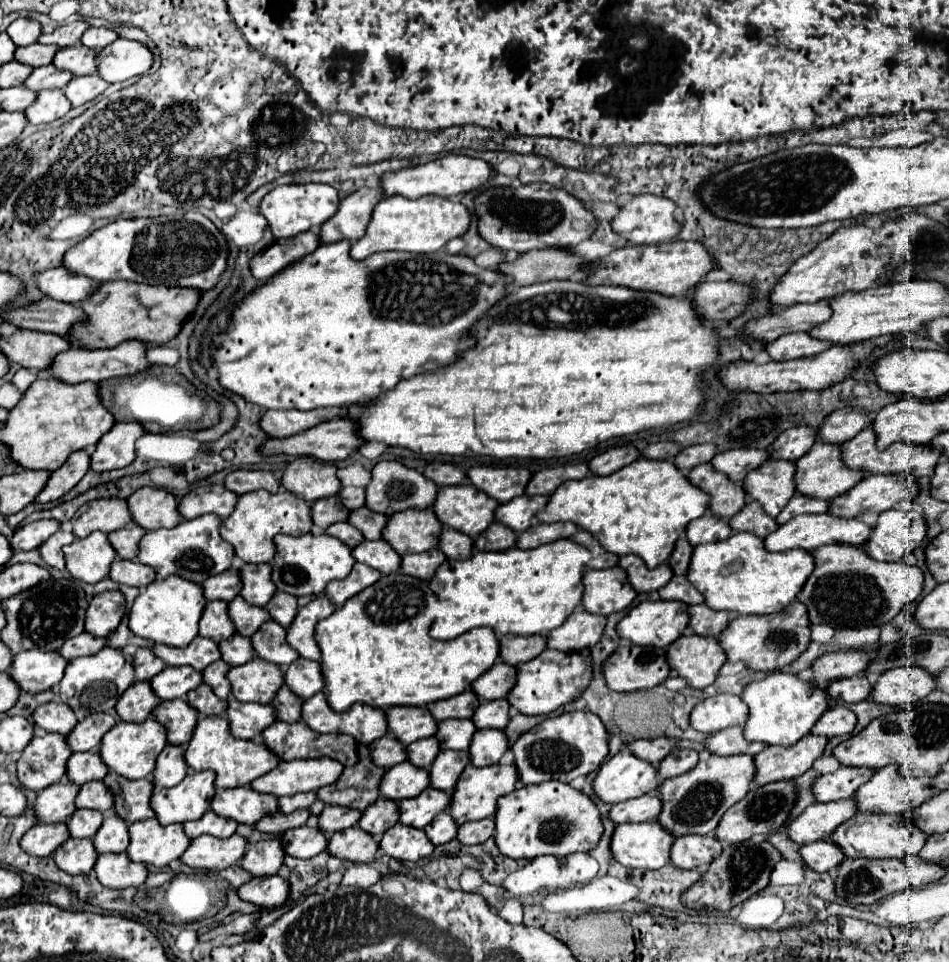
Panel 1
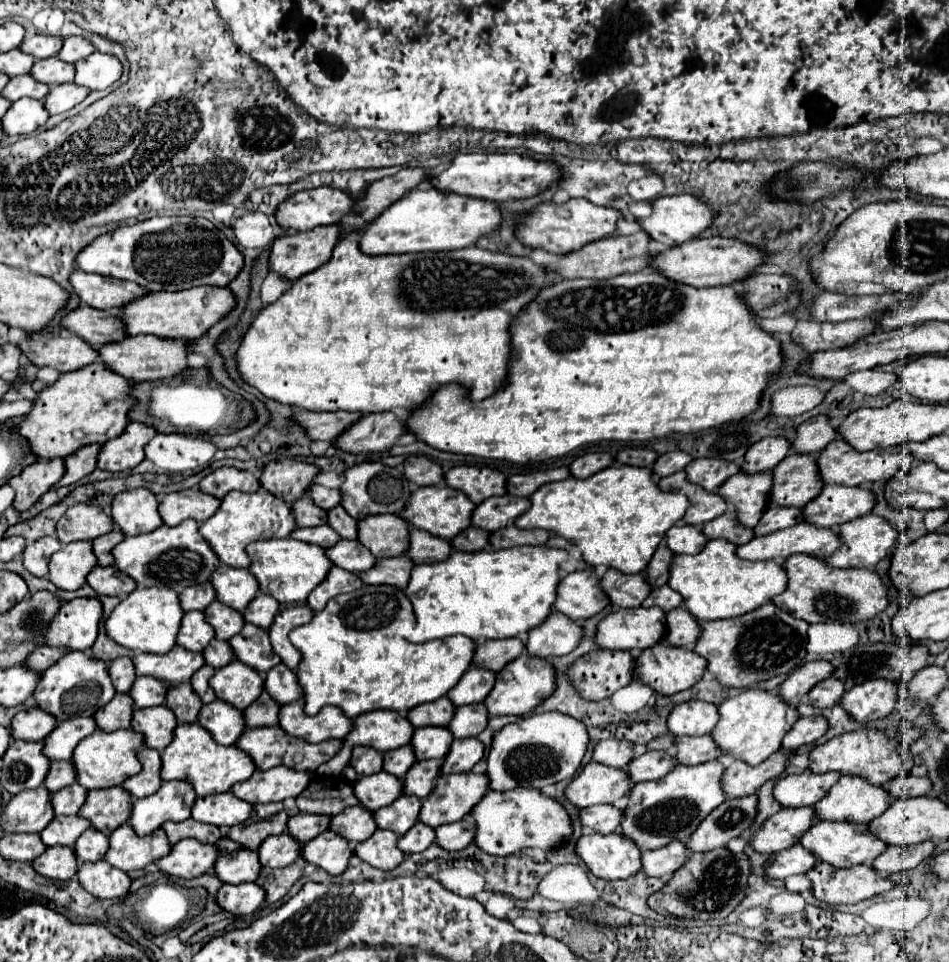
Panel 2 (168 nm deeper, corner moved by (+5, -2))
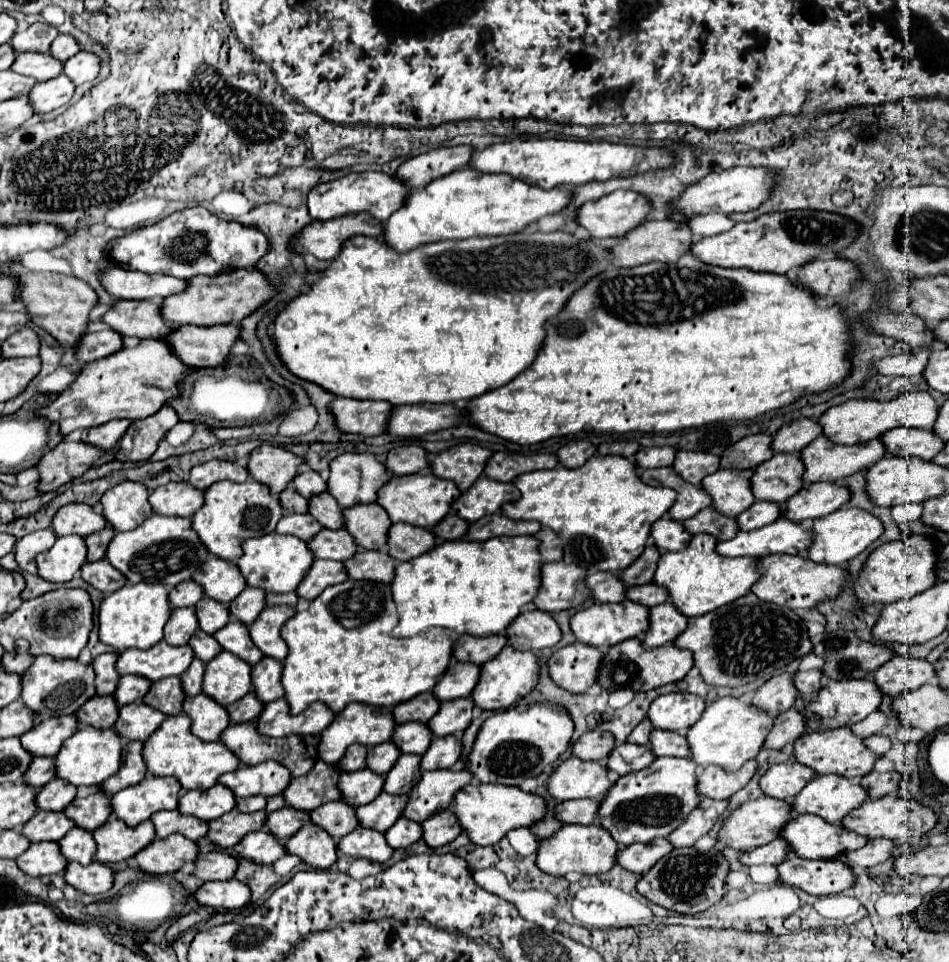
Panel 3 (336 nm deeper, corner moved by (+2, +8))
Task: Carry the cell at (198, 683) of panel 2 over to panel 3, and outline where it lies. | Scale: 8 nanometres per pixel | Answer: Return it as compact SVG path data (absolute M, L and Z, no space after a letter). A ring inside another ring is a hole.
M193 659L193 663L189 665L189 671L185 671L185 675L181 675L183 691L189 697L199 695L203 691L203 675L205 675L205 663L201 659Z

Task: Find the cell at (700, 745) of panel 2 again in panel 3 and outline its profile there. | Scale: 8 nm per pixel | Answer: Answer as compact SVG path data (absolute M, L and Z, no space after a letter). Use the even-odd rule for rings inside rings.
M655 729L651 733L651 749L657 757L671 755L671 757L691 757L691 749L687 737L677 731Z

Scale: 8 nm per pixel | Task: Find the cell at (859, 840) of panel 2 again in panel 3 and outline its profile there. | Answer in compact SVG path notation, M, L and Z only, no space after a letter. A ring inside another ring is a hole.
M797 815L795 819L789 821L789 825L783 827L783 839L787 839L793 851L803 859L837 859L847 851L855 851L863 847L869 841L863 835L855 835L843 825L825 823L819 815Z

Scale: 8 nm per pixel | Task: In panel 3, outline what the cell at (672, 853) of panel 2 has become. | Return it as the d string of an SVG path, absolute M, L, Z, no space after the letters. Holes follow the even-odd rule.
M655 839L653 843L633 843L631 847L625 847L621 855L617 855L617 863L627 871L645 873L669 851L673 851L669 839Z

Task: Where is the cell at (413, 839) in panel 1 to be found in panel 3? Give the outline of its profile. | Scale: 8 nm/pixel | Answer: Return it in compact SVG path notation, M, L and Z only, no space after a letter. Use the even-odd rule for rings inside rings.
M357 827L353 833L345 835L337 847L341 853L349 857L363 857L375 863L385 863L393 855L393 849L389 847L385 833L369 827Z

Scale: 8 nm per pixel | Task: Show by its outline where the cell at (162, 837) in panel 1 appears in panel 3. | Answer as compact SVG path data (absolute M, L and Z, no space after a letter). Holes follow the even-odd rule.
M109 819L93 831L93 837L97 841L95 859L99 863L127 861L155 841L155 825L145 821L137 827L129 827L127 823L121 823L121 819Z

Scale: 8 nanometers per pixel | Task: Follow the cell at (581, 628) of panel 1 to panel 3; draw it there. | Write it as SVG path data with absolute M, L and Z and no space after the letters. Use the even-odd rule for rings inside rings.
M523 611L513 625L507 627L507 639L511 647L539 651L553 647L561 641L563 633L559 623L547 611Z

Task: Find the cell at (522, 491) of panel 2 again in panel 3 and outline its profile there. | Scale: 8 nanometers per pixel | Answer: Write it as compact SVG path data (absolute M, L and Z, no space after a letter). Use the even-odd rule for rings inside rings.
M493 453L489 459L489 467L485 467L485 475L501 481L501 483L513 483L517 475L539 471L539 469L555 469L559 465L557 455L543 453L543 455L519 455L519 453Z

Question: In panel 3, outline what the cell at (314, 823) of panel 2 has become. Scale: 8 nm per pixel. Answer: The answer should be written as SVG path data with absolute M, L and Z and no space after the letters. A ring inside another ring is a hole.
M283 807L269 815L267 829L273 831L273 835L277 835L285 843L289 839L289 835L295 835L307 823L311 823L311 813L299 811L293 807Z

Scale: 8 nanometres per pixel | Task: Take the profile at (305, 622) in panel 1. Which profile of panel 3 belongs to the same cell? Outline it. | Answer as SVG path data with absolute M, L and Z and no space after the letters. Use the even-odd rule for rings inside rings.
M289 605L267 607L259 615L259 619L249 627L251 629L251 639L263 651L263 655L279 659L279 661L283 661L287 657L289 647L287 647L287 643L283 643L281 627L295 613L297 613L295 607L289 607Z

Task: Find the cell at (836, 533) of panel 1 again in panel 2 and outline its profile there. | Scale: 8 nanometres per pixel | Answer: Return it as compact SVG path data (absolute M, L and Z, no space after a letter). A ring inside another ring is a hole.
M802 521L802 523L796 523L794 527L774 531L764 537L754 537L746 545L740 545L736 549L736 553L740 559L746 559L746 561L762 561L762 559L764 561L784 561L786 557L790 557L794 553L806 553L806 555L824 559L824 557L830 557L838 547L840 547L840 541L838 541L838 535L834 529L816 529L814 525Z

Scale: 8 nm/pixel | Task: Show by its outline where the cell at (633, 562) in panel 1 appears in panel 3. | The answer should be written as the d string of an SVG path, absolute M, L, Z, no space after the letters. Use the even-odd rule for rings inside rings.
M599 571L589 575L587 585L593 593L593 599L601 603L621 603L629 589L629 585L625 585L619 573L609 573L609 571L607 573Z

